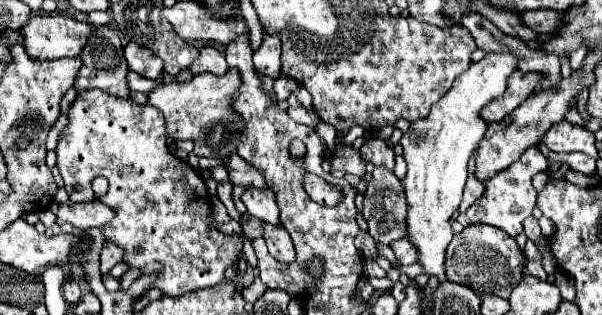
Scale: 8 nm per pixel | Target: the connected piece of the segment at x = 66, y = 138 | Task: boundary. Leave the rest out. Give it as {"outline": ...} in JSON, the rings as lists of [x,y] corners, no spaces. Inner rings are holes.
{"outline":[[[91,89],[77,95],[67,119],[69,123],[61,131],[55,149],[57,169],[65,181],[65,191],[75,203],[99,201],[115,211],[113,221],[103,227],[103,237],[105,243],[115,243],[123,249],[123,263],[127,263],[129,269],[139,269],[143,275],[155,275],[151,289],[159,289],[161,295],[167,297],[219,285],[225,279],[225,271],[239,261],[243,237],[227,235],[217,229],[203,177],[185,161],[171,155],[165,145],[165,119],[161,119],[161,111],[151,105],[139,105],[131,99],[121,99],[99,89]],[[99,175],[109,181],[109,191],[101,197],[97,197],[91,189],[91,181]]]}

